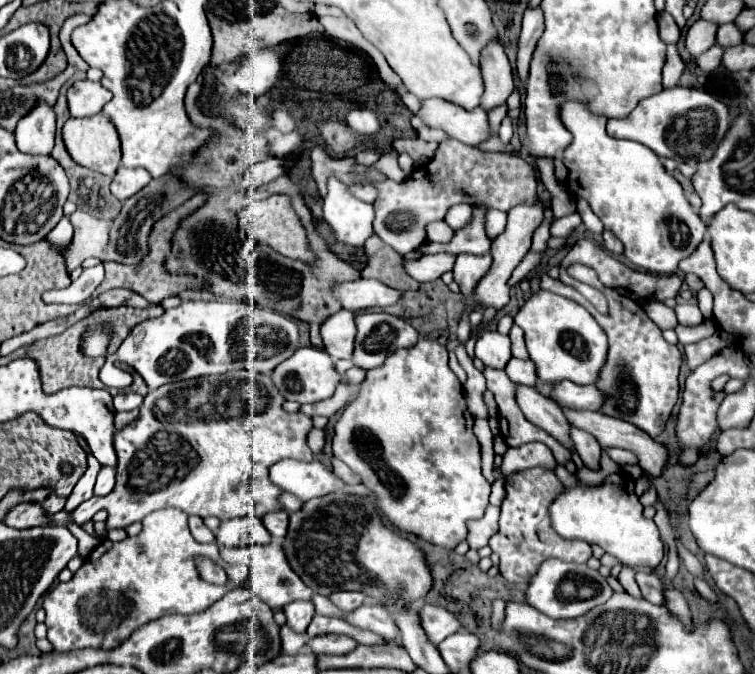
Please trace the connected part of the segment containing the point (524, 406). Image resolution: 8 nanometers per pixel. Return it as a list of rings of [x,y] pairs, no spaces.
[[[527,385],[517,387],[517,403],[533,425],[547,431],[565,449],[573,447],[573,441],[569,437],[571,425],[569,425],[569,421],[565,421],[565,415],[559,409],[559,405],[553,405],[551,399],[539,395],[533,387],[527,387]]]

